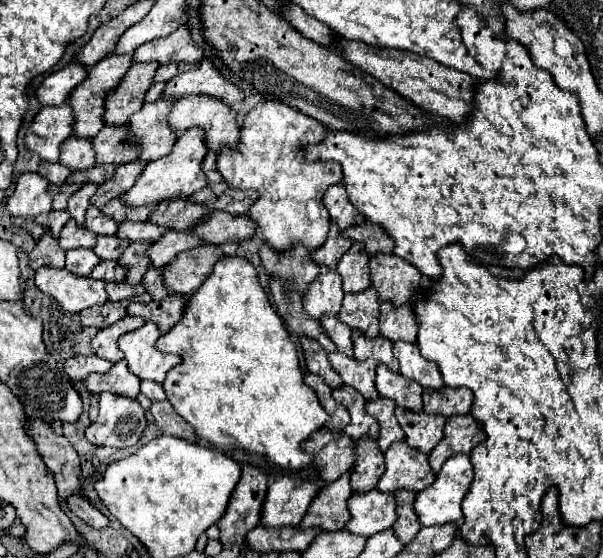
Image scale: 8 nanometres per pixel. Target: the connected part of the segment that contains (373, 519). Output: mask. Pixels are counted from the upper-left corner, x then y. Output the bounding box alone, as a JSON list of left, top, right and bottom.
[346,488,396,538]

